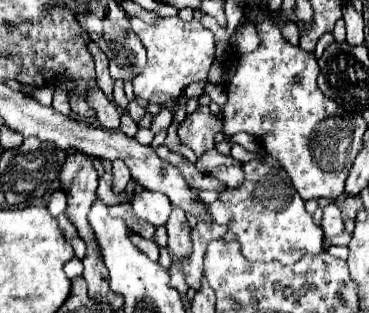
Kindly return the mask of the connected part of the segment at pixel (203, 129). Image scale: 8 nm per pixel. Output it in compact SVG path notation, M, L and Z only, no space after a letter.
M208 106L198 108L194 114L186 116L186 120L178 126L180 142L194 150L196 156L202 156L204 150L214 148L214 134L222 130L220 116L210 114Z

